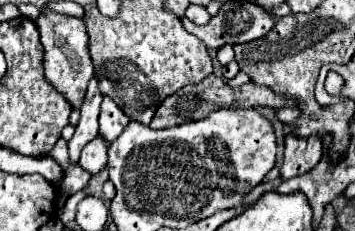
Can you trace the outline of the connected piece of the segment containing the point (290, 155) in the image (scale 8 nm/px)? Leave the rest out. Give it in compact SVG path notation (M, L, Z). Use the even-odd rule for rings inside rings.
M288 135L284 145L284 163L280 167L282 179L304 175L322 159L322 141L316 135L308 139L296 139L294 135Z

